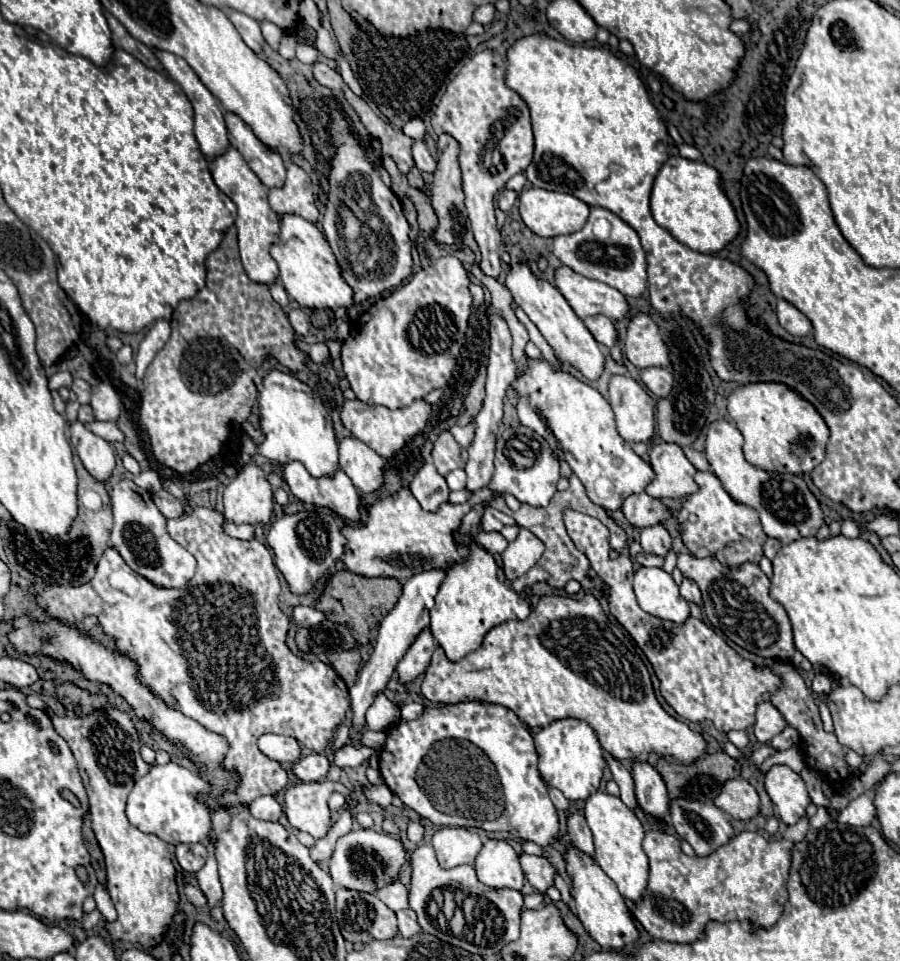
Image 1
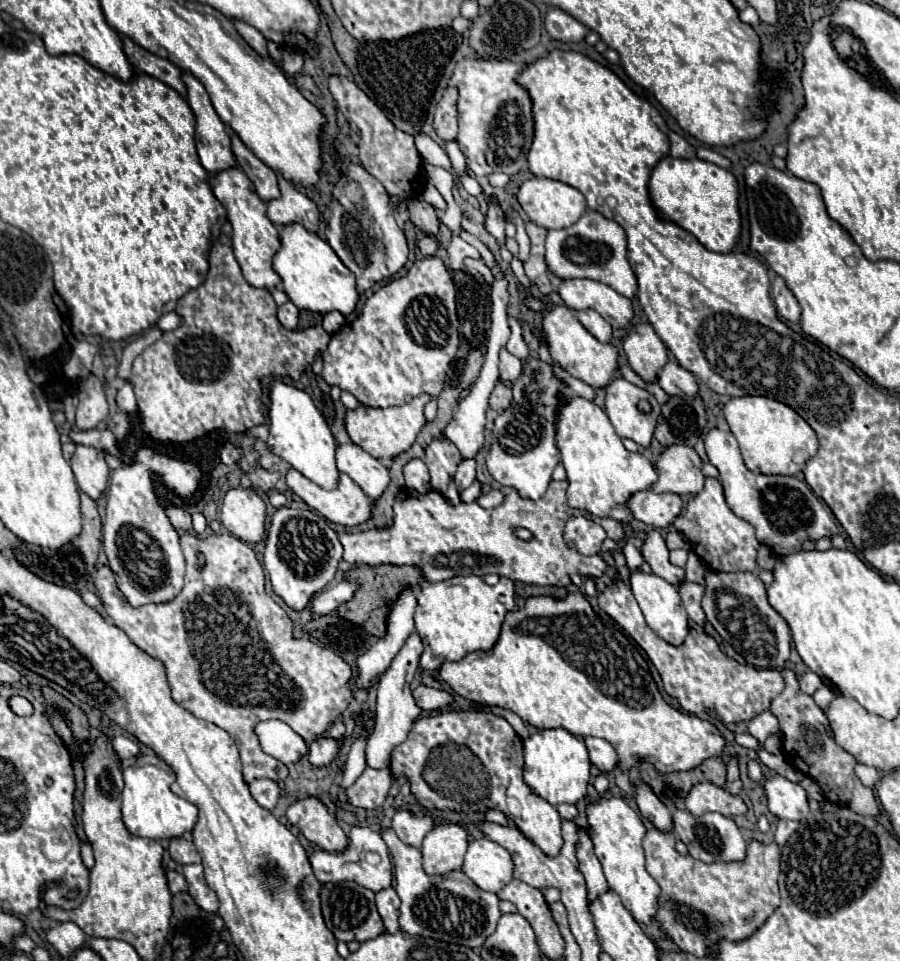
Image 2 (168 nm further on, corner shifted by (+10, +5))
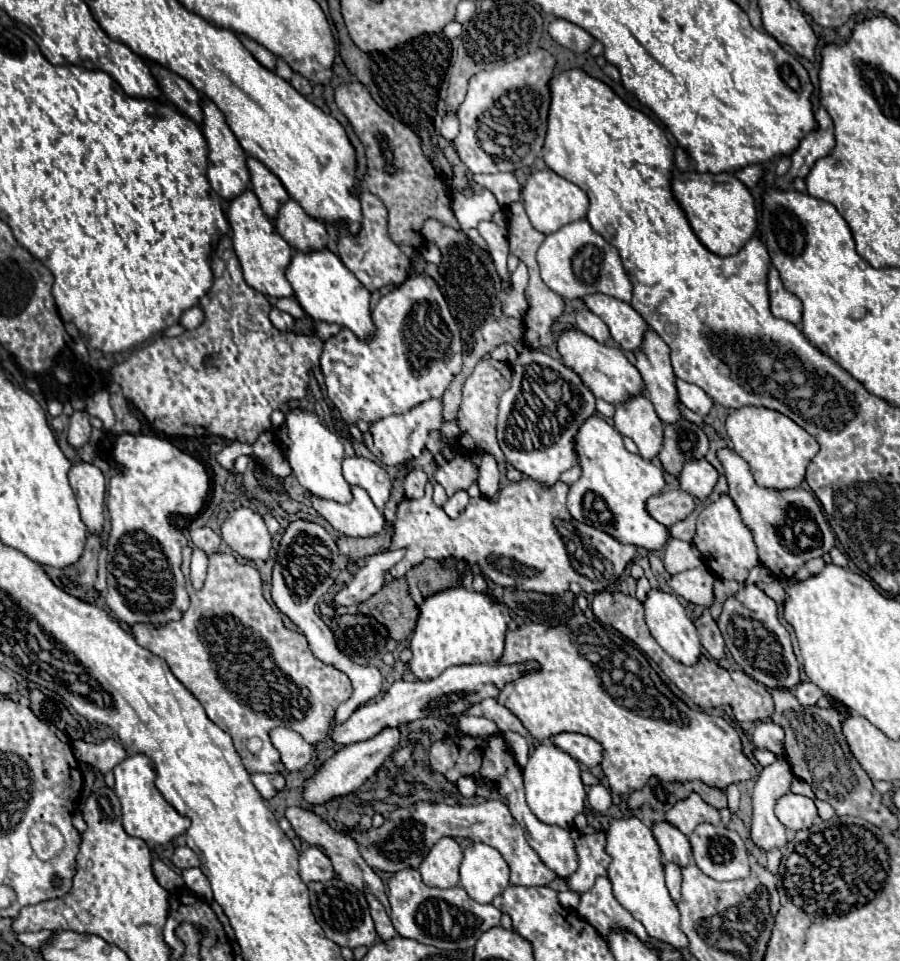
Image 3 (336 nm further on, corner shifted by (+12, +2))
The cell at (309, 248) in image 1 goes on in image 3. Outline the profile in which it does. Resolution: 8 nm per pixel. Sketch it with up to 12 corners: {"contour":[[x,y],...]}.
{"contour":[[330,249],[294,251],[286,279],[314,319],[374,331],[370,291]]}

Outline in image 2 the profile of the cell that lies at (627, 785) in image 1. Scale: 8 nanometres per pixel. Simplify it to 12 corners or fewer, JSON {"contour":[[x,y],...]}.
{"contour":[[586,736],[590,762],[600,772],[614,770],[618,756],[604,738]]}

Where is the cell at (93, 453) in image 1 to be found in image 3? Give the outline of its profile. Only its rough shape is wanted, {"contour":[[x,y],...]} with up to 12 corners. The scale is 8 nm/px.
{"contour":[[74,463],[68,477],[82,521],[100,535],[106,479],[92,463]]}

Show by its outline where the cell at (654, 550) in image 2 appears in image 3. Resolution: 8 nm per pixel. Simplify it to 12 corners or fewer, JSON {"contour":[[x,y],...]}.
{"contour":[[706,565],[670,575],[676,595],[712,605],[714,573]]}

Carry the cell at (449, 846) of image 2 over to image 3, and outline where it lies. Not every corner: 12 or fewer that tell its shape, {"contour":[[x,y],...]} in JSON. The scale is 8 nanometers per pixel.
{"contour":[[442,837],[418,871],[430,887],[458,885],[462,849]]}

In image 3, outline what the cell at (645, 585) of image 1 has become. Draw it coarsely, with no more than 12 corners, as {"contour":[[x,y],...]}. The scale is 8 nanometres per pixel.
{"contour":[[650,589],[644,619],[656,643],[692,665],[702,645],[678,597]]}

